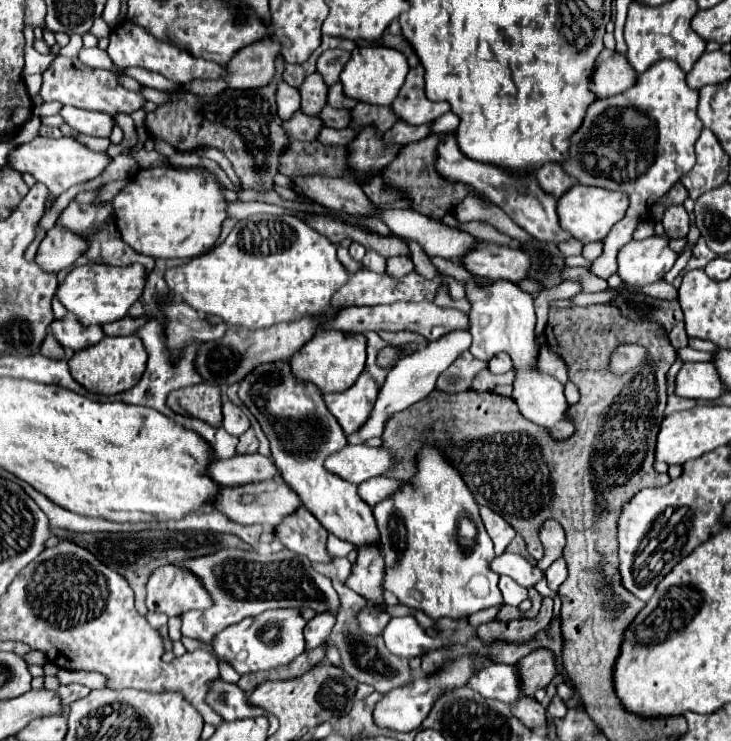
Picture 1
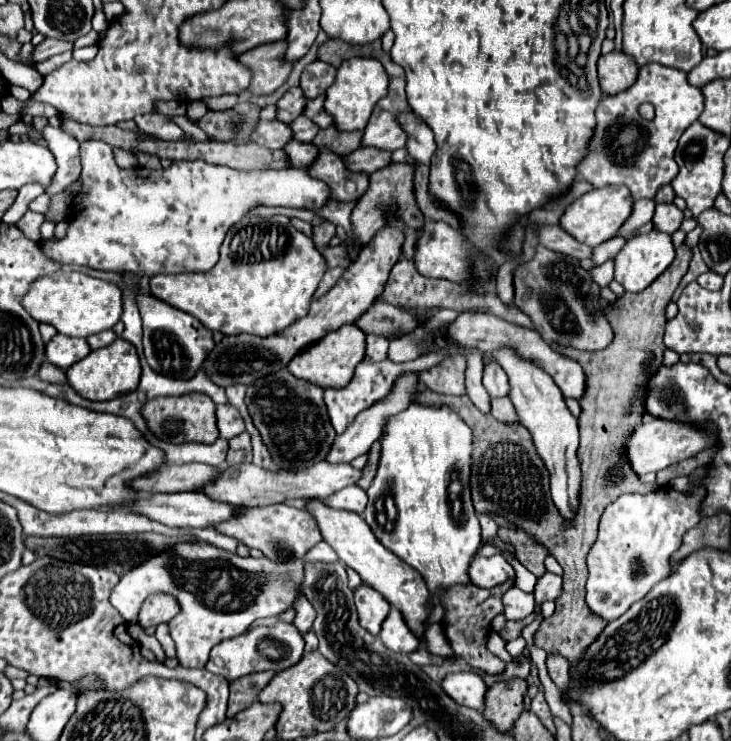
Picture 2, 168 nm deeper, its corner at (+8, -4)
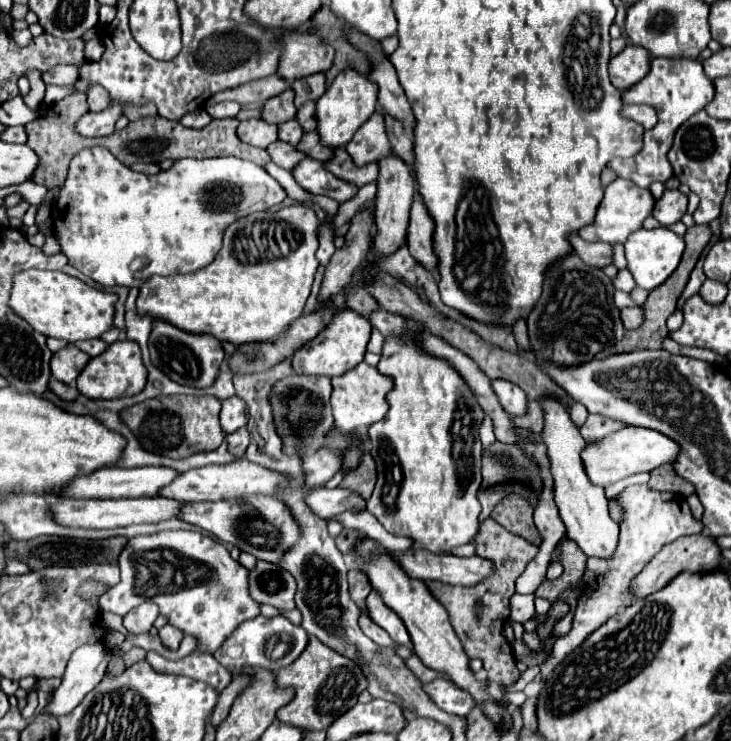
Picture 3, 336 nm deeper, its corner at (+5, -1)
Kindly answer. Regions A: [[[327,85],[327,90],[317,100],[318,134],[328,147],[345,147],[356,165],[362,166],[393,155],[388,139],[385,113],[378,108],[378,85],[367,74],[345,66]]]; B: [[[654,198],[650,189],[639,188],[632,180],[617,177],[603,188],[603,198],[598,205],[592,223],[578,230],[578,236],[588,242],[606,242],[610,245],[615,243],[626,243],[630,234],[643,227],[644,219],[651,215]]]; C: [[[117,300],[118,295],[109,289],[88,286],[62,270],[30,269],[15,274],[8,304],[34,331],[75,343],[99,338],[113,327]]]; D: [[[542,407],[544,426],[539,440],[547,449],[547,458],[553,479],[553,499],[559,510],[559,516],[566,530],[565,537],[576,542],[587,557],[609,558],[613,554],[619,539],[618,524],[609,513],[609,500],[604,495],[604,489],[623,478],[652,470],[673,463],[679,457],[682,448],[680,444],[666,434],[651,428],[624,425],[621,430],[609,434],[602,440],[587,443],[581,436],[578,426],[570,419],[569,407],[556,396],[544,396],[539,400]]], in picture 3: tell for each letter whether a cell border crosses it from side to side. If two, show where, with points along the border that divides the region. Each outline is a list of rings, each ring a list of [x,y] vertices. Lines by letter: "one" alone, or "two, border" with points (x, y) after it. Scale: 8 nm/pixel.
A: two, border (378, 108), (353, 134), (345, 147)
B: one
C: one
D: two, border (587, 443), (580, 453), (583, 468), (587, 477), (594, 484), (604, 488)

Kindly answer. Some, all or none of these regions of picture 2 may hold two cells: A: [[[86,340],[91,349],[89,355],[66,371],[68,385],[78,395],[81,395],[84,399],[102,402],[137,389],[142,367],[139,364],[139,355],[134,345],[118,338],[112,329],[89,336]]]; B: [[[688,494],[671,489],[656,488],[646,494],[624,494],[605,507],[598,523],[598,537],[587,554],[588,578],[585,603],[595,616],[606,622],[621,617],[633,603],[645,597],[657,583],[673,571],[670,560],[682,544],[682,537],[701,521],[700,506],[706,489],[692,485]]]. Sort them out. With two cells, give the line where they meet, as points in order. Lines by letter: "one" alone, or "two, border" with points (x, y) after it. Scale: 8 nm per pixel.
A: two, border (118, 338), (105, 346), (91, 351)
B: one

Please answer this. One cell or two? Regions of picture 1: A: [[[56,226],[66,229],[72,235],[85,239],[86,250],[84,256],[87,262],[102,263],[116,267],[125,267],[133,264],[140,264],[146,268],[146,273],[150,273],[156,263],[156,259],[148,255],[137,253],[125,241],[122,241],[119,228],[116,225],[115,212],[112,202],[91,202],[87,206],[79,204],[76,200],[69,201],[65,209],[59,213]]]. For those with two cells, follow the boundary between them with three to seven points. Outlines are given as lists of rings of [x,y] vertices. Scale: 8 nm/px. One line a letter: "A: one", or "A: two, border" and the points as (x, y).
A: one

